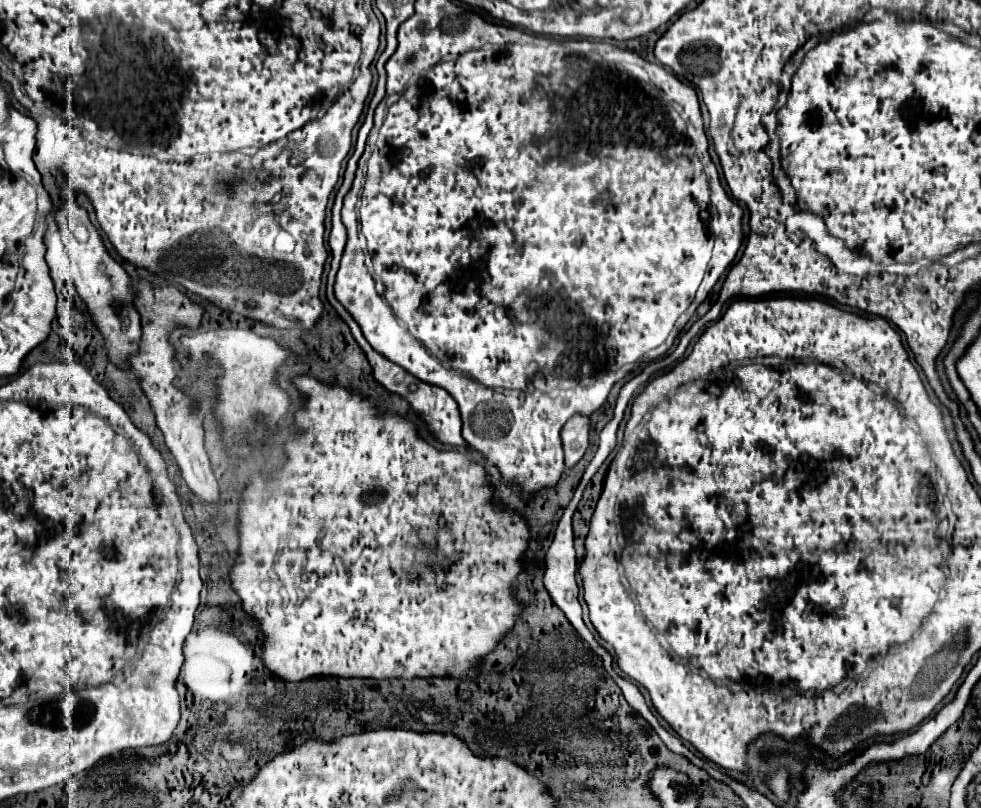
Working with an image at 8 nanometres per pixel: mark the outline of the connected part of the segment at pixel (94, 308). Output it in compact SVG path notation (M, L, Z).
M76 201L64 203L64 207L60 207L54 217L60 219L58 227L60 227L66 251L70 253L70 265L72 265L72 273L74 273L74 279L76 279L76 289L88 305L90 319L96 323L98 331L106 339L106 349L108 349L110 359L118 365L130 367L128 355L136 349L136 343L140 339L140 315L134 309L128 309L128 329L122 329L122 319L116 315L116 311L110 305L112 299L122 299L122 301L130 299L130 295L128 295L128 291L130 291L128 273L108 255L96 227L88 219L88 213L80 205L76 205Z

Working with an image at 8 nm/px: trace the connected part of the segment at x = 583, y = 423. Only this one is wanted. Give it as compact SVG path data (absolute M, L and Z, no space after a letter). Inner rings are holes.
M574 415L562 429L562 445L566 453L566 467L574 467L584 451L588 449L588 435L590 435L590 417Z

